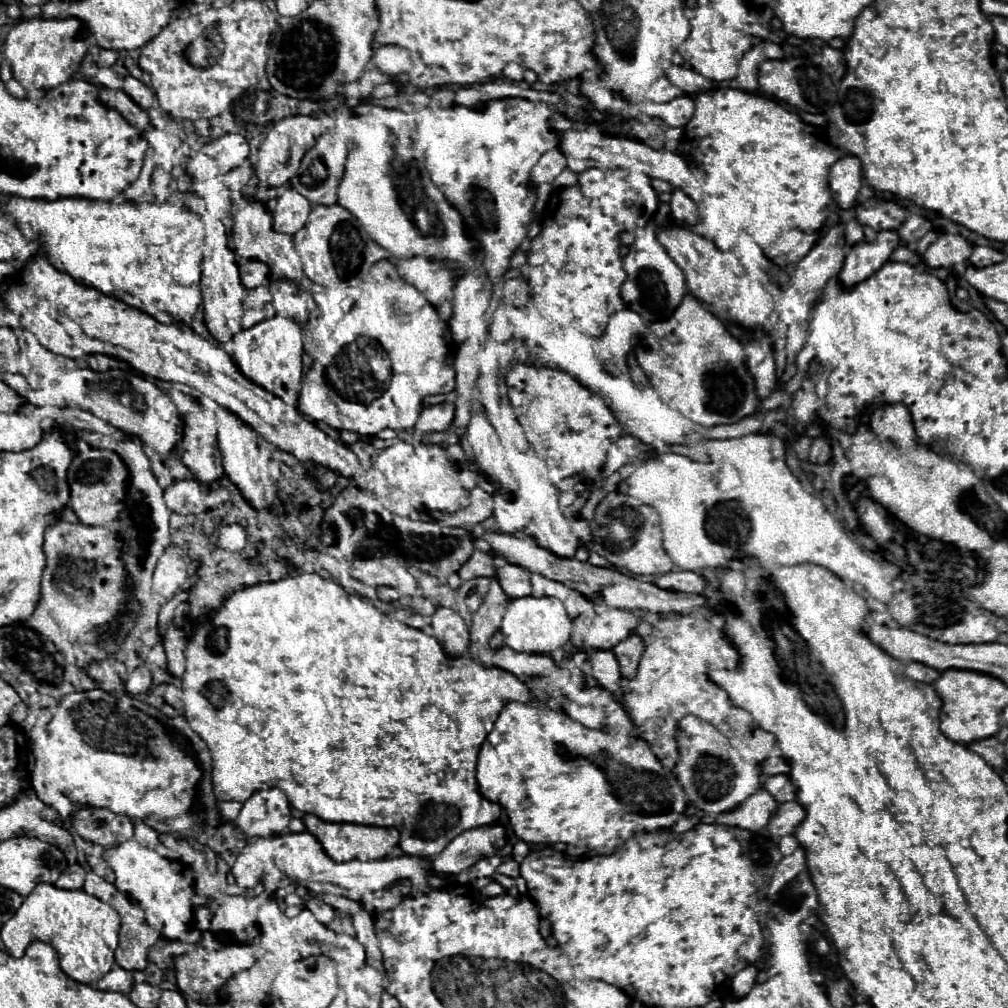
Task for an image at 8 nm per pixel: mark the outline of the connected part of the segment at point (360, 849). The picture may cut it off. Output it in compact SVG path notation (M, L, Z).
M304 816L302 818L306 832L314 836L314 840L320 842L324 852L334 860L334 862L346 862L352 858L358 860L376 860L386 854L386 850L396 842L392 832L388 828L376 828L376 826L360 826L360 824L332 824L332 822L322 822L316 816Z

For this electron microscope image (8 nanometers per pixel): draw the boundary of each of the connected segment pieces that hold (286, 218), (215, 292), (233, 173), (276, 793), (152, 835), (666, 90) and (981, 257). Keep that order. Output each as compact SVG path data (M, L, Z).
M284 190L276 200L276 208L270 212L272 228L276 232L294 234L306 222L308 212L310 202L306 198L302 198L296 190Z
M202 216L204 228L206 228L206 248L204 248L204 260L202 260L202 298L204 298L204 326L208 328L210 336L224 344L232 340L236 332L242 330L240 326L240 312L242 312L242 298L244 298L244 286L240 284L238 266L234 262L234 254L228 248L226 228L222 220L212 216Z
M246 164L246 166L242 166L242 168L234 168L234 170L230 170L230 172L226 174L224 182L226 182L228 188L238 190L238 188L246 186L250 178L252 178L252 172L248 172L248 164Z
M278 788L254 790L238 812L234 826L244 836L270 836L286 832L288 804Z
M134 820L134 840L146 848L152 848L152 850L156 850L160 844L158 832L154 828L146 826L142 820Z
M662 76L650 86L650 90L646 92L646 98L652 100L652 102L670 102L670 100L674 100L680 94L682 92L666 76Z
M976 246L972 250L972 256L968 260L968 266L974 266L974 268L984 268L988 266L988 256L990 256L990 248L986 246Z

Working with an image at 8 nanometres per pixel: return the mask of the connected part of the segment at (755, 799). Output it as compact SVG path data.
M756 788L756 792L748 796L742 804L716 814L716 822L742 830L760 830L766 826L766 820L770 820L770 812L774 812L776 806L778 804L764 788Z

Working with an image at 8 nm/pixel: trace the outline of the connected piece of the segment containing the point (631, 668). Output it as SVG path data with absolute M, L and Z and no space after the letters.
M630 634L628 638L620 640L610 652L618 662L620 676L632 678L636 674L638 658L640 658L640 652L642 652L642 638L636 636L636 634Z

